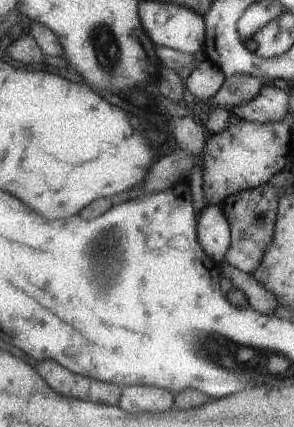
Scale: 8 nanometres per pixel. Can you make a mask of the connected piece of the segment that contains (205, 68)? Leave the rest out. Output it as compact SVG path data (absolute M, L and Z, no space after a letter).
M205 59L193 67L185 80L185 86L189 95L207 102L217 92L225 77L210 59Z

